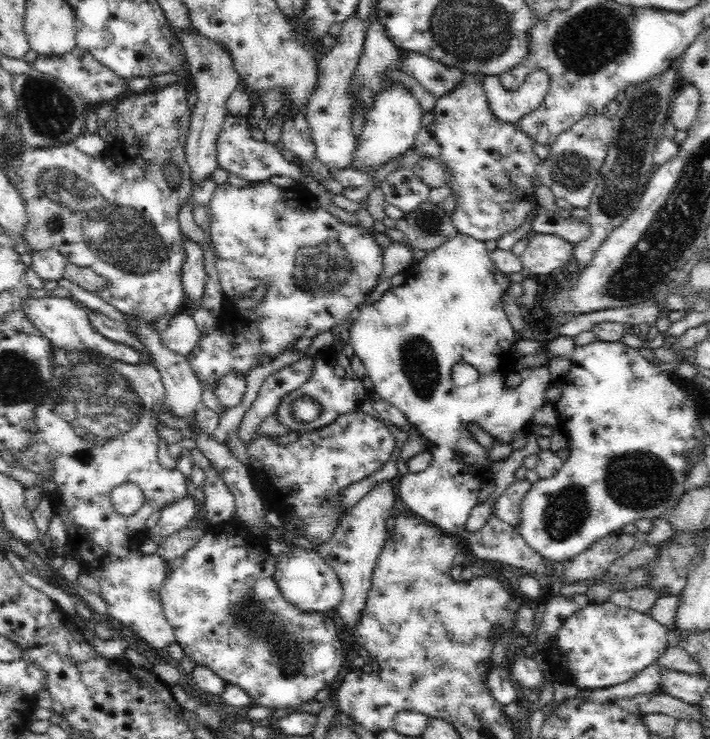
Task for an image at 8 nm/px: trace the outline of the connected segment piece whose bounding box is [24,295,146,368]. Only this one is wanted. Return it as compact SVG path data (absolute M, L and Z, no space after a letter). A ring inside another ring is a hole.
M28 297L25 300L24 311L26 318L44 335L50 339L51 345L56 345L65 351L74 351L84 354L85 350L109 358L116 365L124 365L126 368L134 368L146 364L142 351L130 345L118 344L98 334L93 326L90 326L88 310L81 304L68 297Z

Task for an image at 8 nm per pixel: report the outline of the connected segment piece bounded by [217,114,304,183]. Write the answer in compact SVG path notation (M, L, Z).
M228 114L222 124L220 134L218 134L217 161L219 168L228 170L230 174L235 174L244 180L267 181L273 176L284 176L304 181L300 178L301 162L290 158L281 146L270 144L269 142L252 139L248 129L246 117L234 117Z

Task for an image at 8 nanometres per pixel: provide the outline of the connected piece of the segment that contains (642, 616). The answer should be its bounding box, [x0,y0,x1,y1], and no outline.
[543,601,670,689]

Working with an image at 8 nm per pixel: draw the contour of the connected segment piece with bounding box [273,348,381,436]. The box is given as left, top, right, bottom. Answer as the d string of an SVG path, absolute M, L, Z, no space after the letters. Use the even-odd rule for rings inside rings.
M328 348L318 351L312 359L312 370L308 379L306 379L298 388L287 392L282 396L281 401L278 403L276 410L273 412L276 416L276 420L288 428L289 435L294 433L299 434L312 434L312 432L318 432L322 428L326 428L329 424L332 424L338 417L343 414L352 411L362 411L372 415L375 419L379 419L378 412L372 407L373 400L370 399L370 391L366 391L366 388L362 385L362 379L354 373L350 365L350 359L345 352L337 351L334 348ZM308 395L316 397L322 407L324 407L324 414L316 420L316 422L310 422L310 424L300 424L291 419L289 410L291 402L298 398L298 396Z

